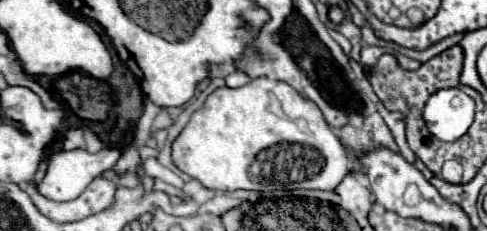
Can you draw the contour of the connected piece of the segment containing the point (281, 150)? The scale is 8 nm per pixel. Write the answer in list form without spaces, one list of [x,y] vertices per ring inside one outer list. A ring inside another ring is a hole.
[[[260,76],[260,78],[254,78],[250,80],[246,86],[242,88],[216,88],[202,104],[200,110],[196,110],[190,118],[190,122],[186,124],[186,128],[180,132],[180,136],[174,140],[172,144],[172,160],[176,164],[178,170],[186,172],[190,178],[202,182],[206,188],[210,190],[218,190],[218,192],[230,192],[230,190],[238,190],[238,188],[244,188],[244,190],[298,190],[298,188],[316,188],[316,190],[334,190],[342,180],[344,176],[348,174],[348,154],[342,146],[342,142],[338,140],[338,136],[332,132],[332,128],[326,124],[320,108],[304,98],[300,92],[296,92],[290,84],[286,82],[280,82],[280,80],[270,80],[266,76]],[[262,150],[270,150],[270,158],[258,158],[258,154]]]

